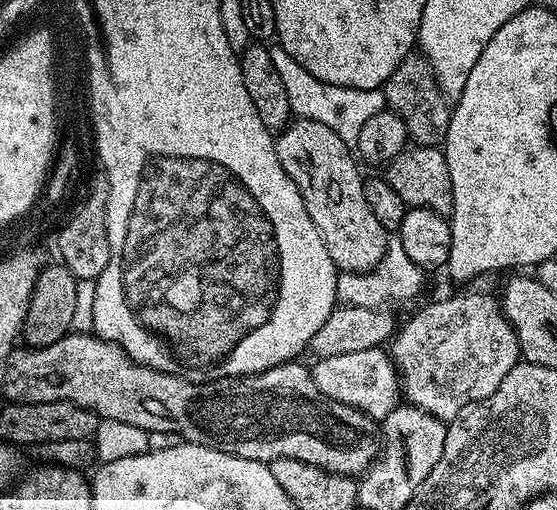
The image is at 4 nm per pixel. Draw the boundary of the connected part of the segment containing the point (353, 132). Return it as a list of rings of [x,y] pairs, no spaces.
[[[273,44],[270,48],[270,59],[274,59],[274,68],[278,70],[278,76],[286,86],[286,95],[290,98],[290,107],[297,118],[305,117],[314,123],[323,123],[330,127],[338,139],[348,146],[355,146],[362,126],[371,119],[373,115],[378,115],[384,108],[383,88],[379,89],[351,89],[350,87],[338,87],[330,83],[322,83],[322,79],[314,79],[302,63],[290,59],[286,51],[279,44]]]

